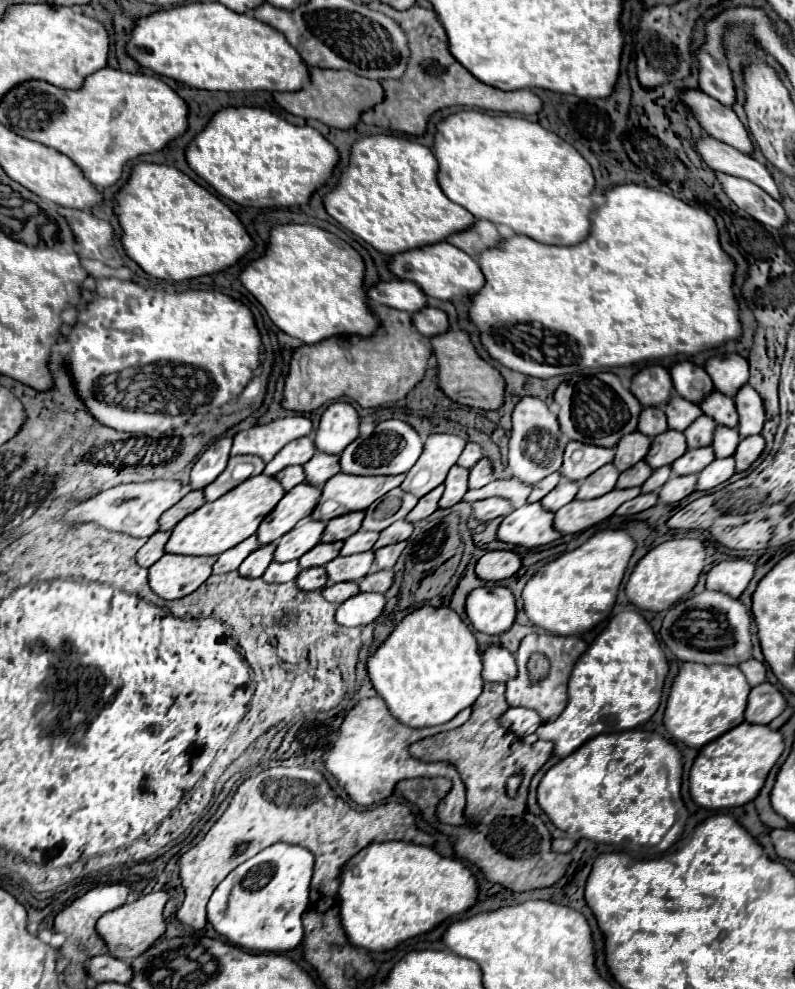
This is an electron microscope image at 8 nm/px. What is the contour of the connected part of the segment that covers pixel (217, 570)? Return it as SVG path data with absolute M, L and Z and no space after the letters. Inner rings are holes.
M254 534L254 536L246 538L246 540L242 540L238 546L226 550L222 556L218 556L218 560L214 564L214 574L226 574L226 572L236 570L244 562L244 558L248 554L252 554L258 546L260 546L258 544L258 536Z

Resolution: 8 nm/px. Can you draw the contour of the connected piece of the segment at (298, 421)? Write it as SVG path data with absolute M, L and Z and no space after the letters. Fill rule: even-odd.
M286 416L262 426L252 426L234 436L232 456L236 454L256 454L264 462L270 462L288 442L302 438L312 432L312 422L306 416Z

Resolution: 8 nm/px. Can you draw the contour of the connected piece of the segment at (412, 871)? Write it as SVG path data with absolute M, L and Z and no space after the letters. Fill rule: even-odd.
M390 840L362 848L342 866L338 896L342 928L350 942L384 952L468 910L476 902L476 880L462 862L438 854L432 846Z

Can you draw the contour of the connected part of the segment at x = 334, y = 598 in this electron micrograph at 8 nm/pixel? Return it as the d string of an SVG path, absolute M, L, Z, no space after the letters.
M340 582L340 584L328 584L322 594L328 602L332 604L342 604L344 600L348 600L350 596L358 594L358 582Z

